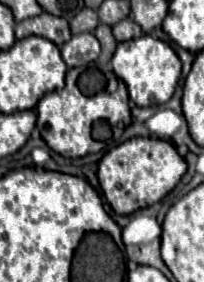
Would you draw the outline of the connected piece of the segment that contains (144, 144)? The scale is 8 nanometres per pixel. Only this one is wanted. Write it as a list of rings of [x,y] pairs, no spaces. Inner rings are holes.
[[[134,137],[120,143],[118,147],[110,149],[98,165],[100,189],[110,207],[114,211],[120,211],[118,215],[130,215],[138,209],[158,203],[178,185],[184,173],[186,161],[178,155],[176,147],[170,141],[150,137]]]

